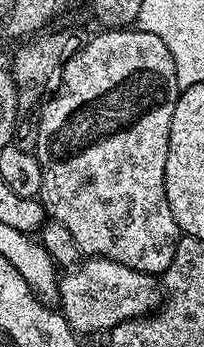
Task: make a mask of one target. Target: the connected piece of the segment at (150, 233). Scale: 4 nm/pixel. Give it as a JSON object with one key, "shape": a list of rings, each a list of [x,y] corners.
{"shape":[[[127,26],[124,28],[111,28],[109,30],[99,31],[99,36],[94,36],[83,43],[80,51],[75,54],[66,63],[64,70],[62,71],[62,86],[42,105],[40,109],[40,117],[42,121],[39,122],[38,128],[43,132],[46,137],[42,140],[42,149],[37,149],[36,155],[39,160],[42,161],[42,191],[40,193],[40,199],[42,201],[42,207],[46,209],[49,219],[60,222],[67,228],[73,236],[76,237],[77,244],[80,245],[80,250],[87,256],[103,256],[108,258],[112,262],[120,262],[124,266],[129,268],[141,268],[144,272],[151,274],[158,274],[165,270],[172,262],[172,258],[176,254],[176,246],[178,245],[179,230],[176,218],[172,218],[172,206],[168,206],[168,194],[166,193],[166,163],[168,162],[168,134],[172,130],[172,114],[176,114],[176,101],[178,101],[178,93],[180,91],[178,87],[178,79],[176,78],[176,62],[172,62],[172,54],[168,54],[168,46],[164,46],[164,41],[161,38],[156,38],[156,34],[148,34],[147,32],[139,30],[134,26]]]}

